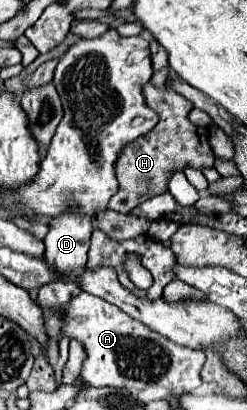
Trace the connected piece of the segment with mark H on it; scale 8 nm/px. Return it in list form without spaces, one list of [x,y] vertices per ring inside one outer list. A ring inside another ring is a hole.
[[[152,83],[144,85],[144,99],[146,105],[158,113],[158,123],[150,133],[134,139],[118,155],[116,177],[120,187],[108,205],[108,209],[114,209],[118,213],[128,213],[148,197],[166,193],[166,183],[170,179],[170,173],[174,171],[184,171],[186,167],[200,171],[214,167],[214,153],[208,143],[208,131],[206,129],[200,131],[188,121],[188,113],[192,109],[190,101],[186,101],[170,87],[156,89]]]

